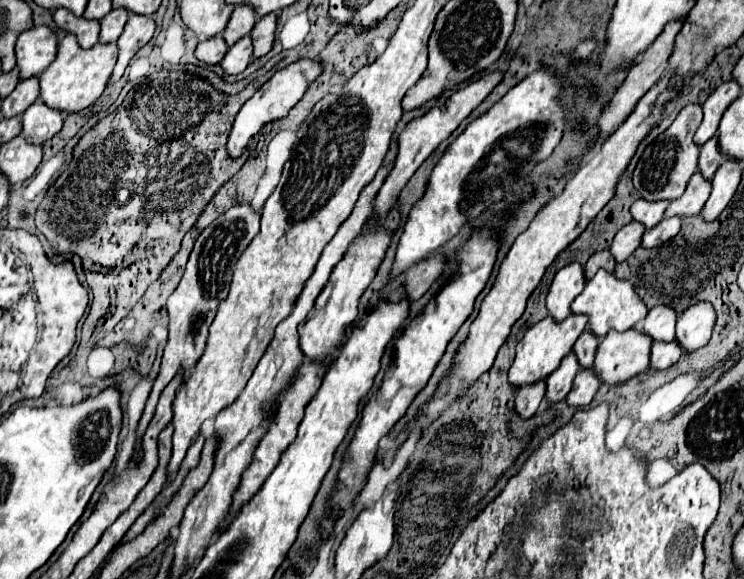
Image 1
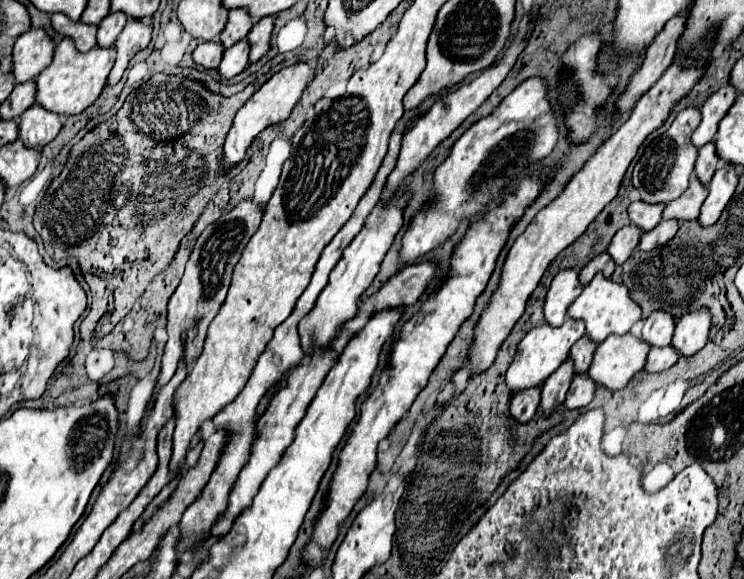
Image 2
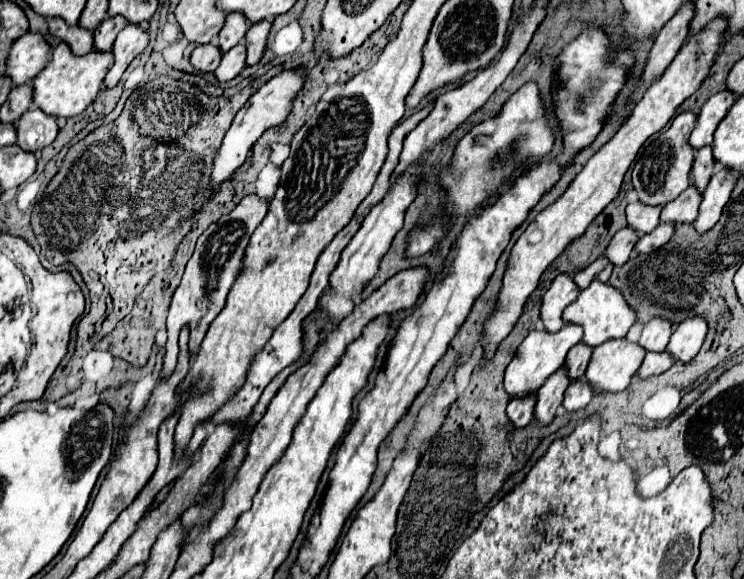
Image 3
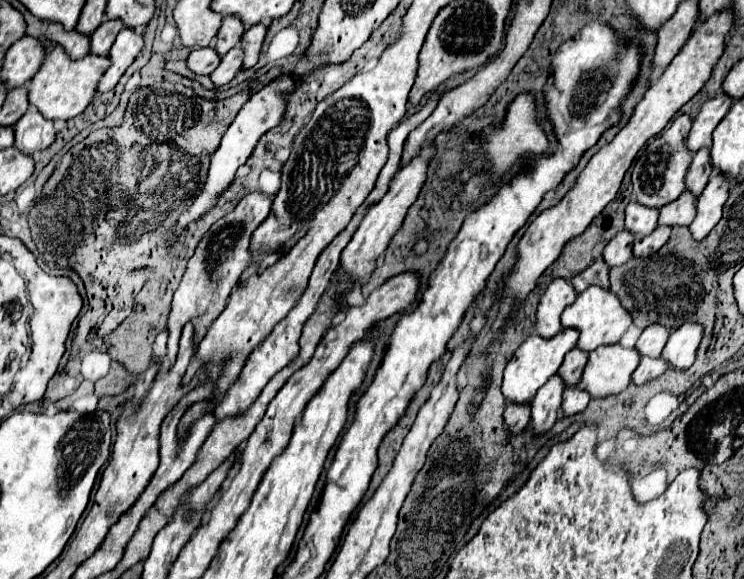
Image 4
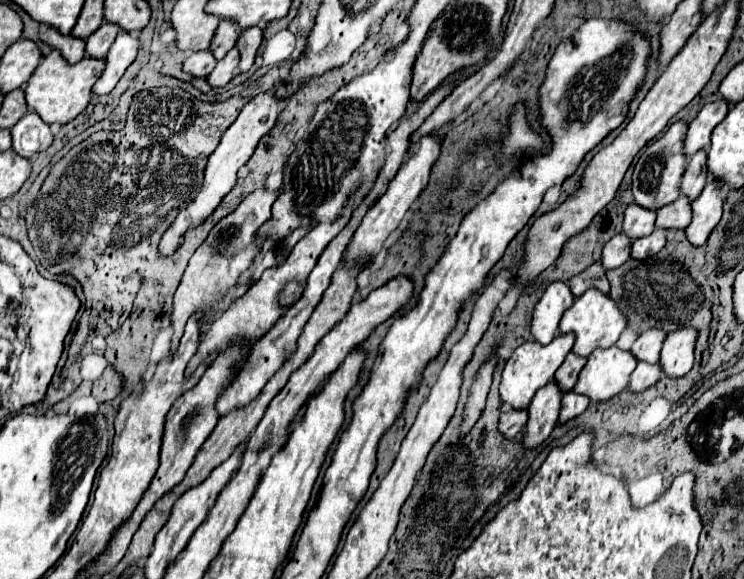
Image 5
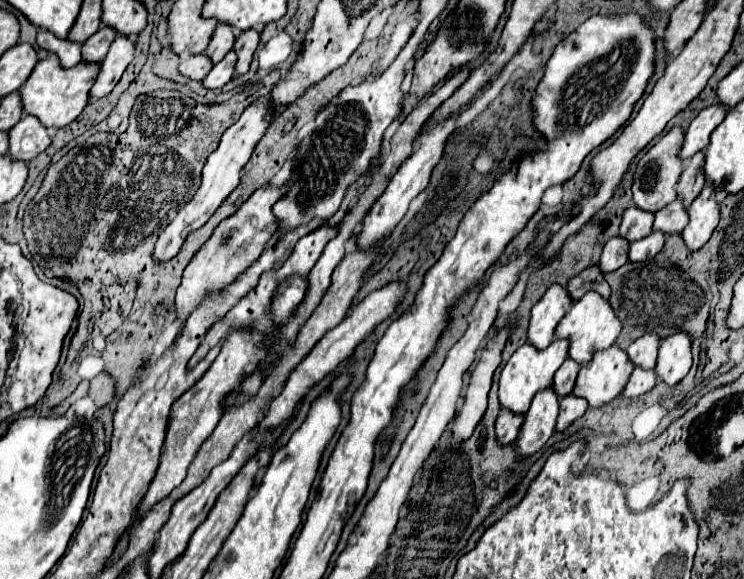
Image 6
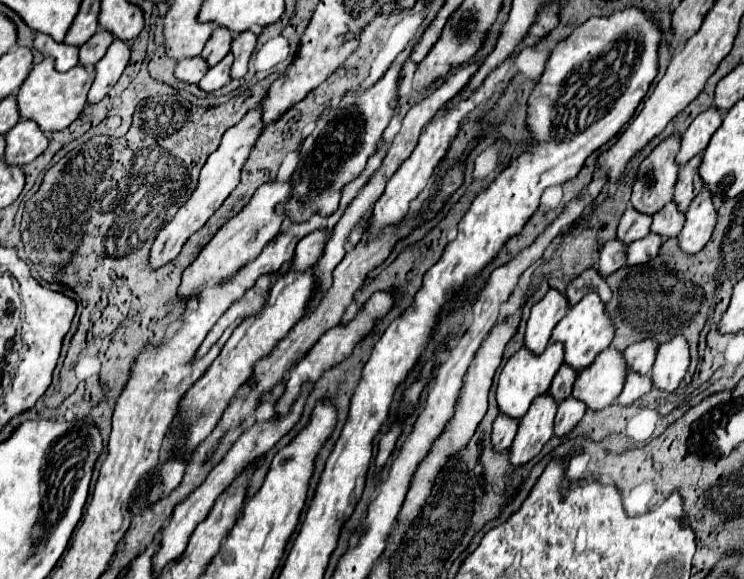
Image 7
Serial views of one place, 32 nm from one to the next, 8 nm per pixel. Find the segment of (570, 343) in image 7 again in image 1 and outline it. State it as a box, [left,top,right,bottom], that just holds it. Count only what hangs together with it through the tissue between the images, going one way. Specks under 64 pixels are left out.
[570,270,648,340]

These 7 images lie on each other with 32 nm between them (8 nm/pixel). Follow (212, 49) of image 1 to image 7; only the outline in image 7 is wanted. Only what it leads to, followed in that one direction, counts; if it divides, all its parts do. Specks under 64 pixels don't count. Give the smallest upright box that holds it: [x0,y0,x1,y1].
[174,56,208,84]

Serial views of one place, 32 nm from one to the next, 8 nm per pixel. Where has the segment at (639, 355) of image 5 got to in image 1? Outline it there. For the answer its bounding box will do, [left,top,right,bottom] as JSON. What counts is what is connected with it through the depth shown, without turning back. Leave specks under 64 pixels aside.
[644,306,676,342]

